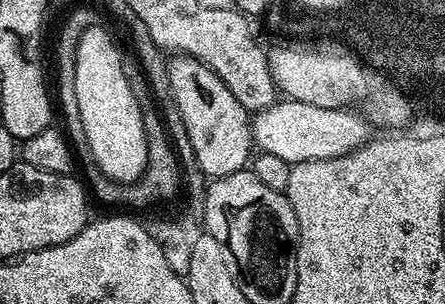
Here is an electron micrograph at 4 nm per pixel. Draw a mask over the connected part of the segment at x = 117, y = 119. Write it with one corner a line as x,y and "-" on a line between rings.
90,27
82,35
82,40
77,40
76,46
72,51
72,70
74,73
74,84
76,85
76,105
78,106
78,116
84,125
84,137
86,138
86,146
88,154
94,158
94,162
104,172
108,178
116,183
137,183
141,179
142,174
146,171
146,162
148,161
148,149
146,148
146,121
144,118
143,104
138,104
138,99
134,96
134,87
130,84
130,79
126,76
126,67
122,64
122,51
118,48
118,43
105,31
102,27

